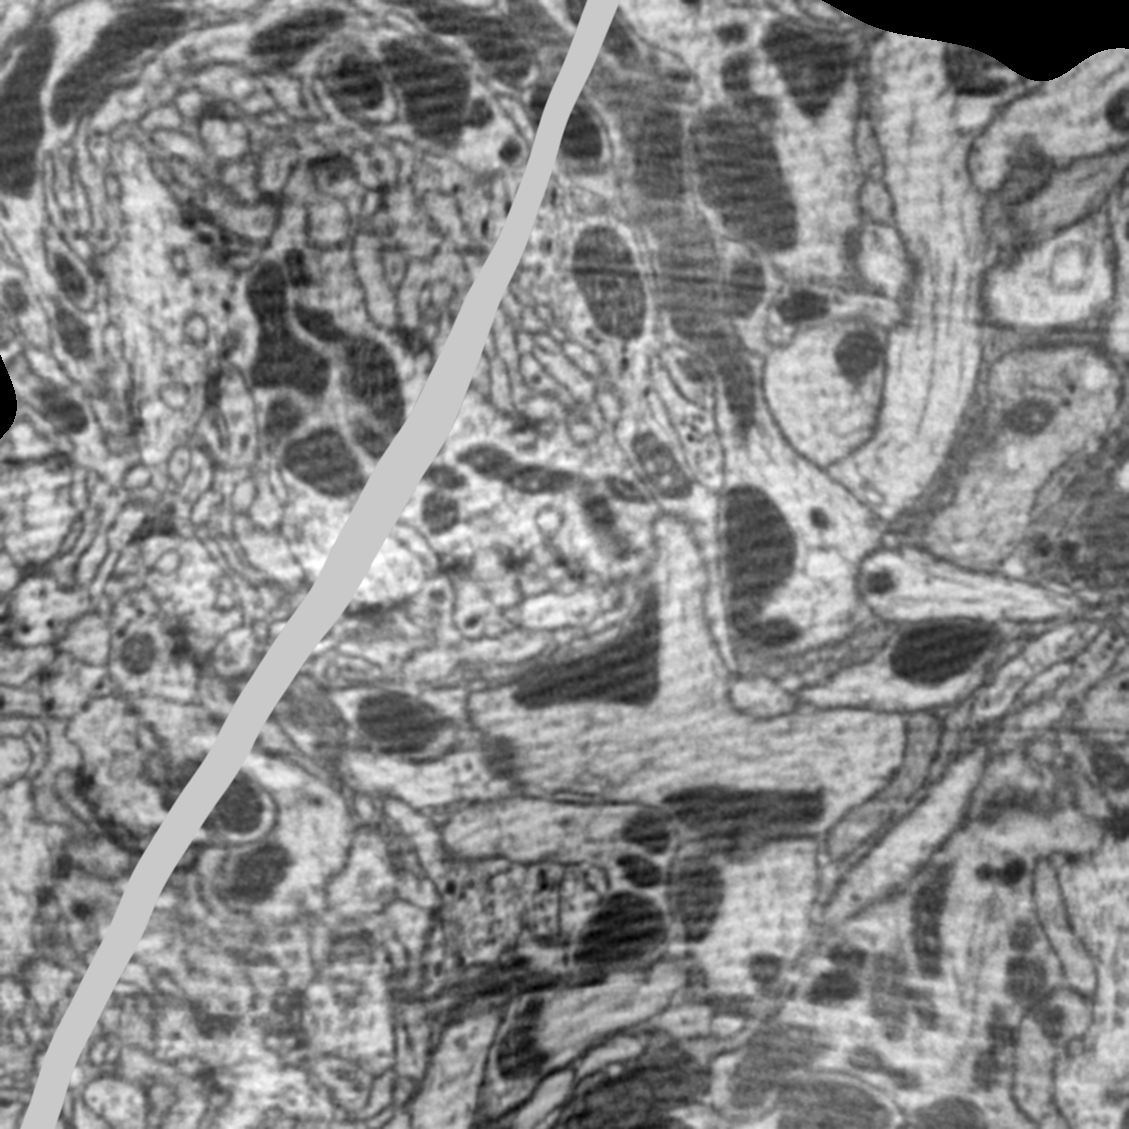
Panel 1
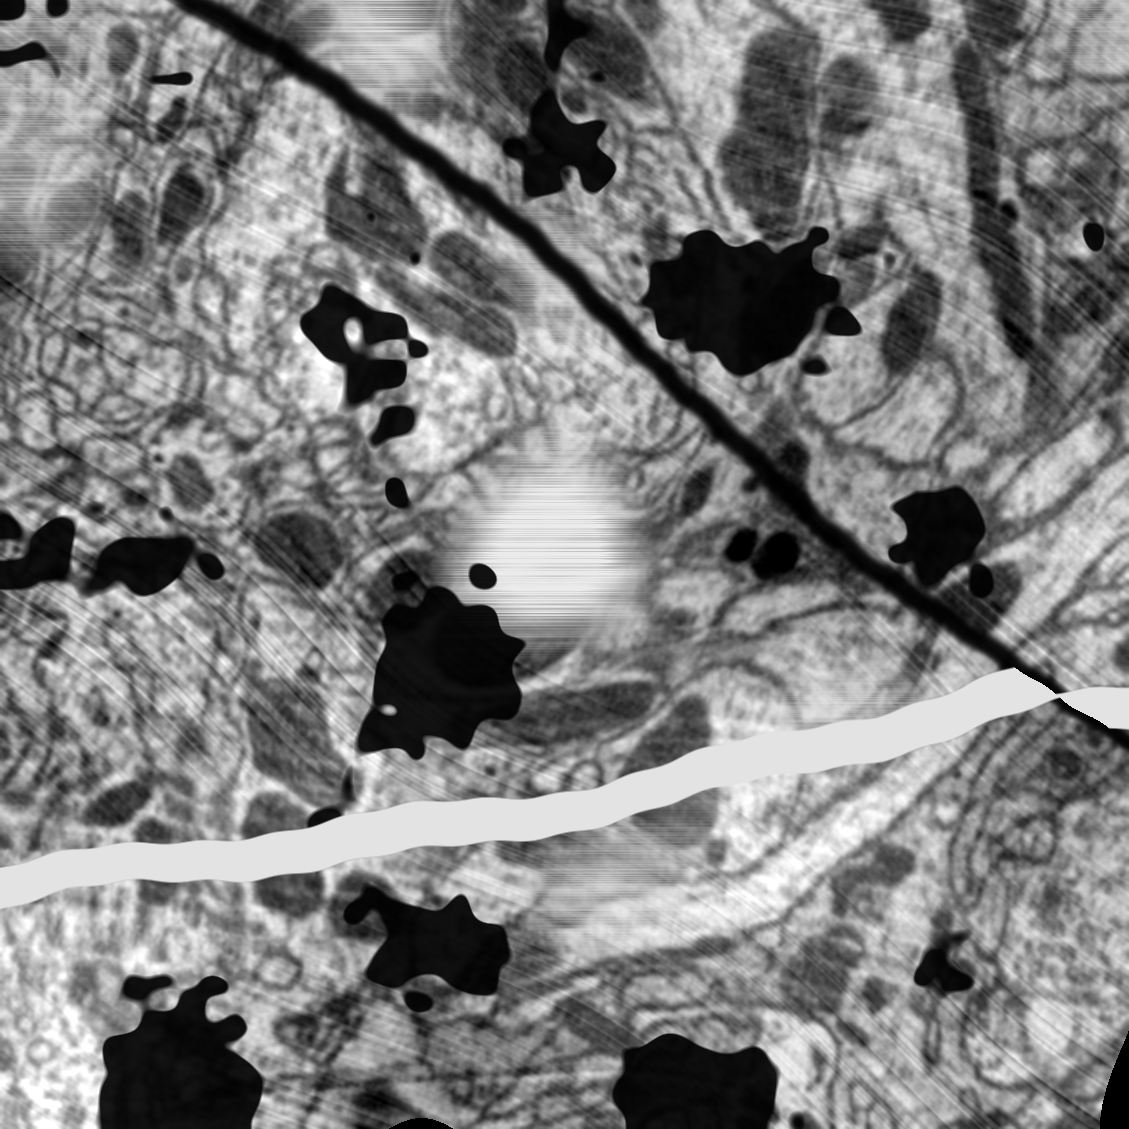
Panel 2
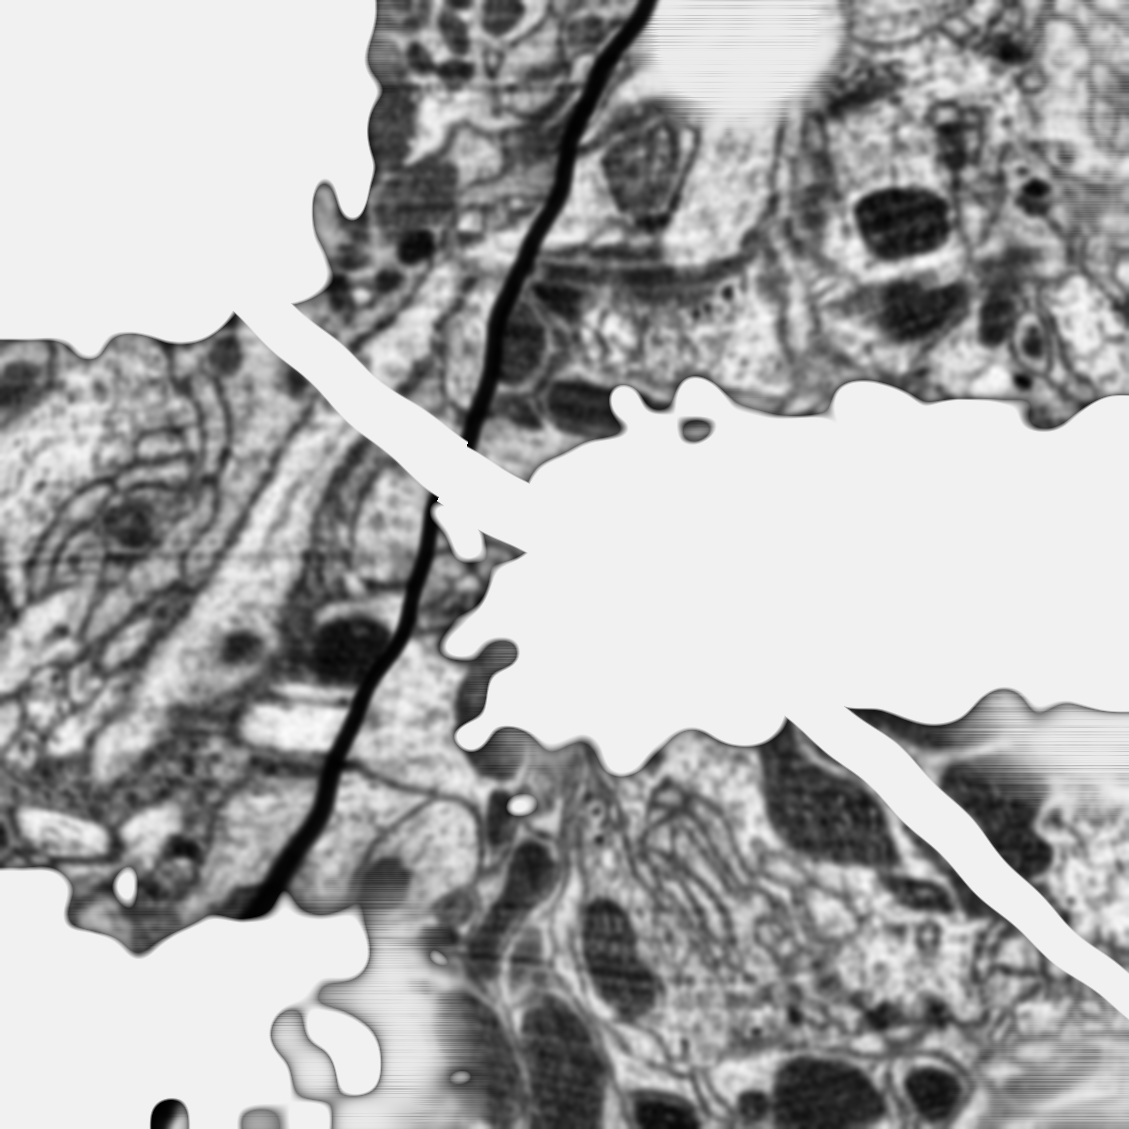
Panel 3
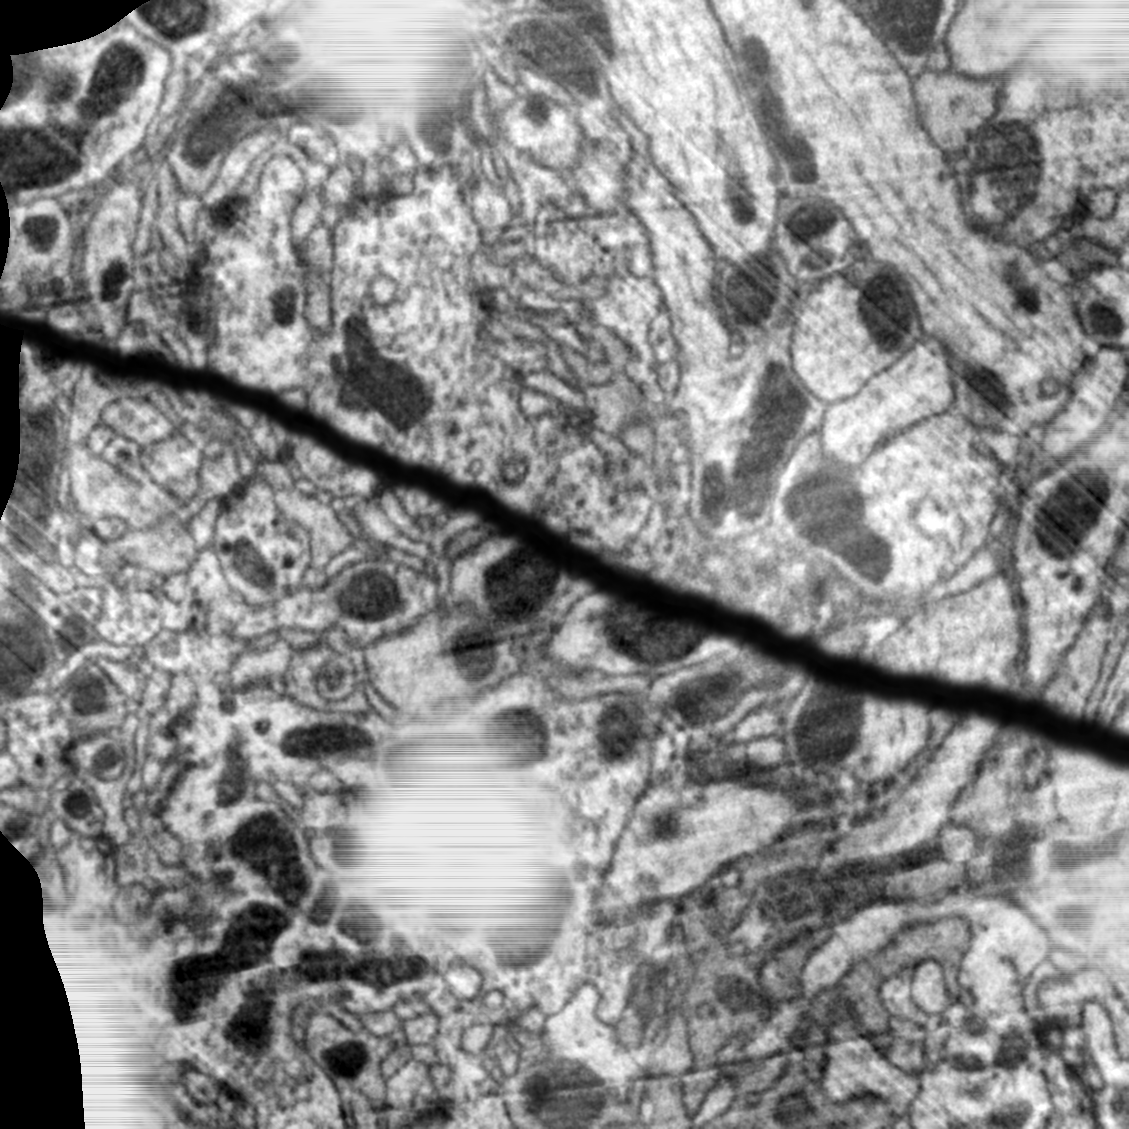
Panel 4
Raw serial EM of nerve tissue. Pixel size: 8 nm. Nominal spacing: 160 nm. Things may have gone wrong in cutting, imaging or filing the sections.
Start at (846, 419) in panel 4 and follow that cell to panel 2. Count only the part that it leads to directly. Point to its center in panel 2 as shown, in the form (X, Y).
(911, 419)

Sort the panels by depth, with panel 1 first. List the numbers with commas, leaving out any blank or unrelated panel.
1, 3, 2, 4

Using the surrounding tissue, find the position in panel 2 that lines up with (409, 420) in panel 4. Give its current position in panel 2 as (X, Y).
(456, 301)

